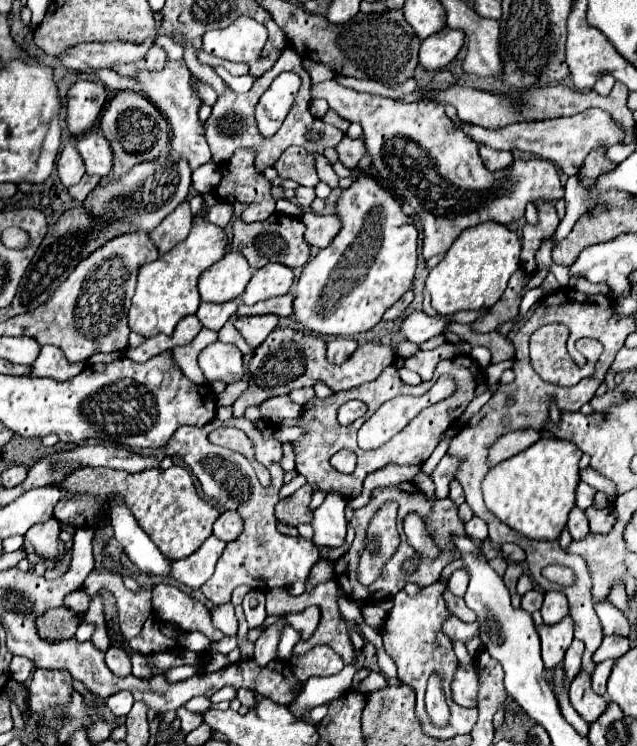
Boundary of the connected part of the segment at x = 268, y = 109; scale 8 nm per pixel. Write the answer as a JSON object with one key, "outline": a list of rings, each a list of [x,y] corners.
{"outline":[[[283,72],[273,80],[269,90],[261,96],[259,104],[255,106],[257,130],[261,136],[273,136],[281,128],[295,96],[297,96],[299,84],[301,84],[301,80],[297,74]]]}

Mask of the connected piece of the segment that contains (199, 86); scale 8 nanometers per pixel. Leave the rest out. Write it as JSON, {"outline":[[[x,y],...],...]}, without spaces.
{"outline":[[[193,78],[193,88],[197,90],[197,94],[199,94],[199,98],[203,100],[203,103],[213,106],[218,98],[217,93],[211,86],[207,86],[207,84],[203,84],[201,80],[197,80],[197,78]]]}

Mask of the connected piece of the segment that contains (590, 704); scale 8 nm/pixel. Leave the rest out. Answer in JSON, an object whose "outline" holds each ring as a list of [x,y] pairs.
{"outline":[[[579,672],[575,676],[575,680],[571,682],[569,696],[571,696],[571,706],[579,712],[579,716],[587,724],[595,722],[605,712],[605,708],[609,706],[609,700],[605,700],[603,696],[595,694],[591,690],[591,678],[585,672]]]}

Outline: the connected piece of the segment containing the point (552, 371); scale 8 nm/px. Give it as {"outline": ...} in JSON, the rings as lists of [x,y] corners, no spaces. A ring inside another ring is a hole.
{"outline":[[[547,324],[533,332],[531,336],[531,364],[533,370],[543,380],[561,384],[561,386],[573,386],[581,379],[594,374],[594,363],[587,362],[583,367],[577,366],[573,358],[567,352],[567,338],[569,328],[565,324]]]}

